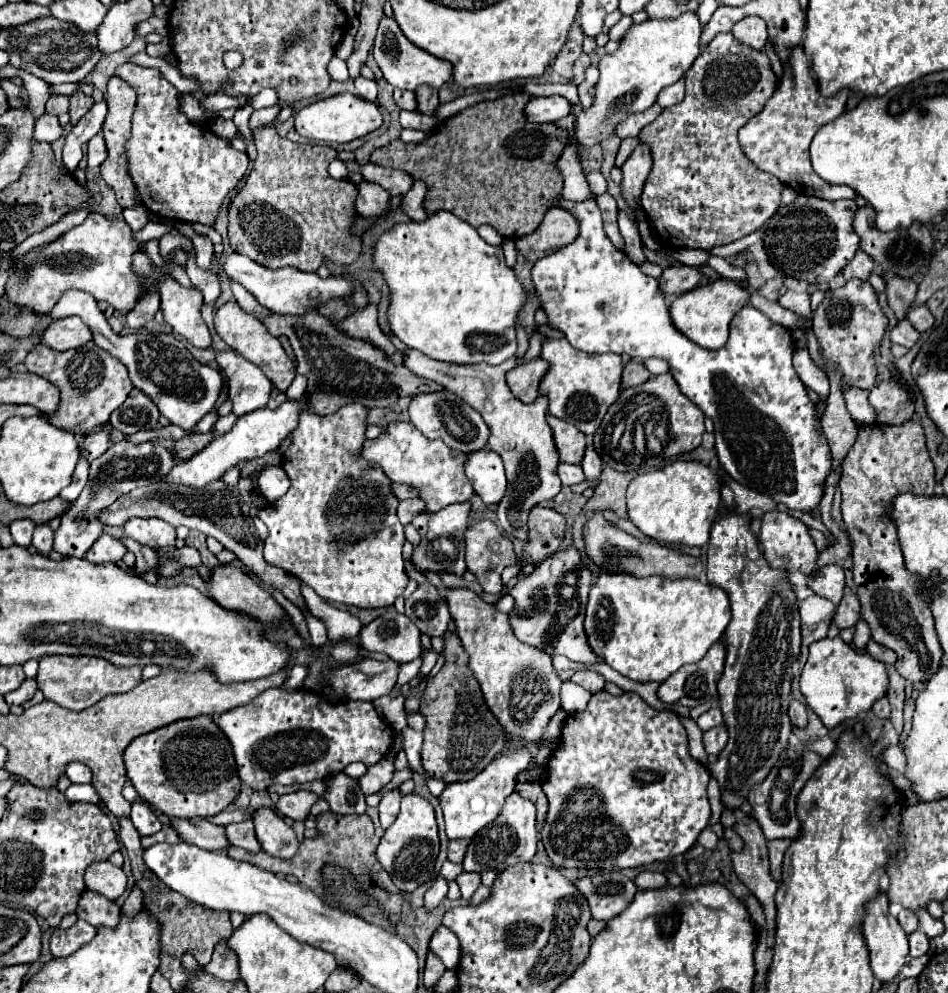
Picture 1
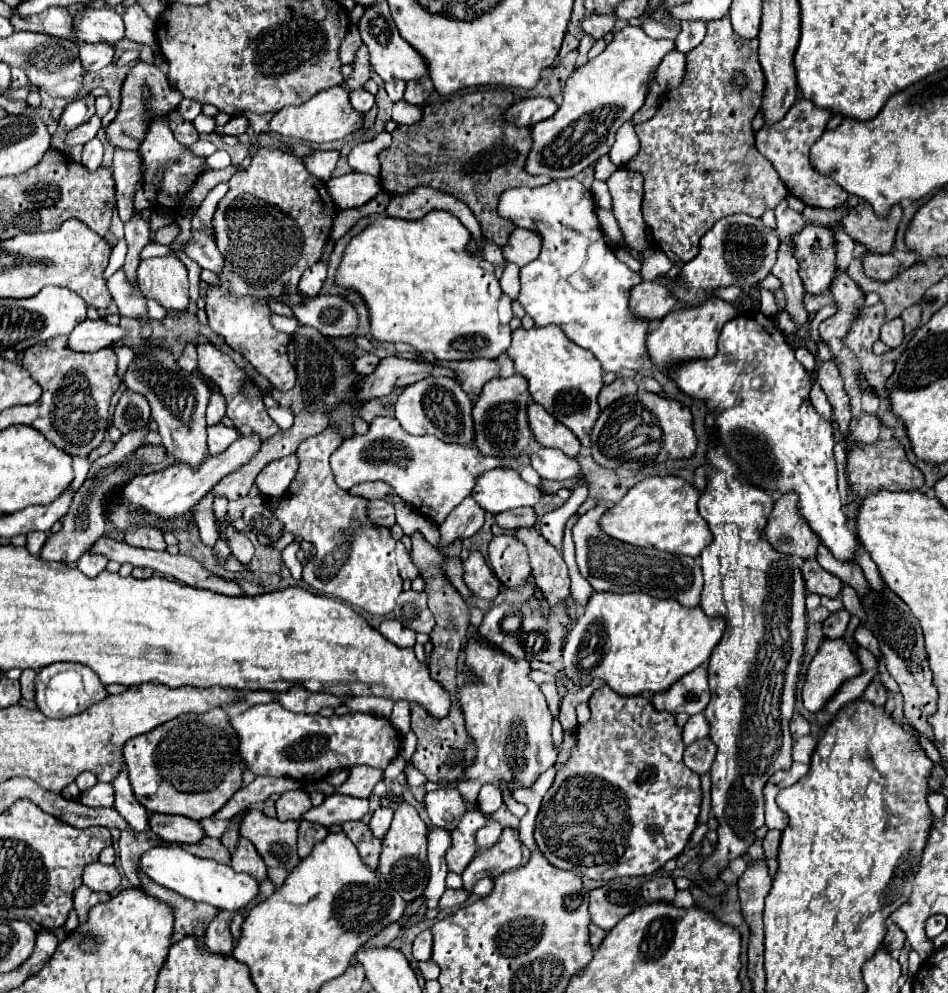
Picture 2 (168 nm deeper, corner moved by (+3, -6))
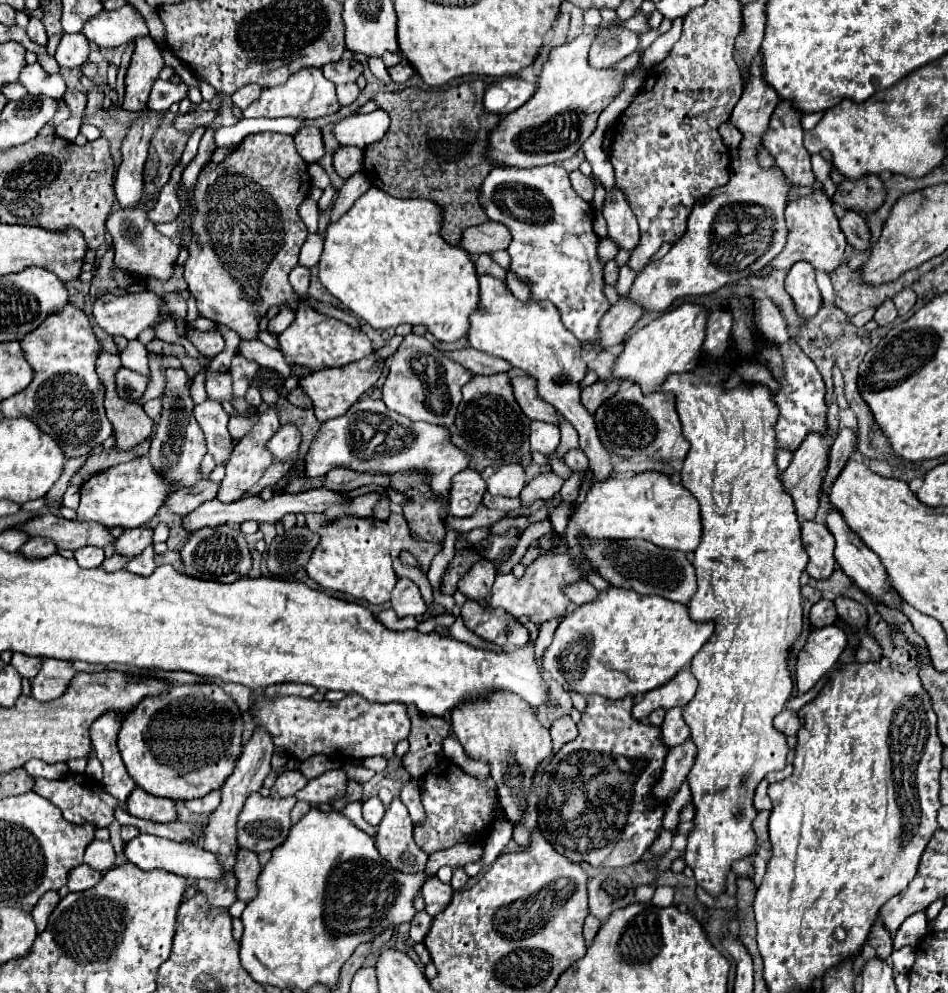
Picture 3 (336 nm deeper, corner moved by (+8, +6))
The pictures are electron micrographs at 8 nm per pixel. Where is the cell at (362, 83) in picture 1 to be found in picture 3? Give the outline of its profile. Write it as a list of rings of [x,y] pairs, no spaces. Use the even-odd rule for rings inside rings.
[[[356,83],[338,85],[338,87],[336,87],[336,91],[338,91],[338,101],[340,101],[342,105],[350,105],[350,103],[354,103],[354,101],[356,101],[356,97],[360,95],[360,87],[358,87]]]

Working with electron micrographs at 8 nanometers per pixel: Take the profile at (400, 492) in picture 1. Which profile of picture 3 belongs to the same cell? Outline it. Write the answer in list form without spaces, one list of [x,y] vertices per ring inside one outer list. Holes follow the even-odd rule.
[[[336,469],[336,471],[326,473],[326,487],[328,489],[354,491],[354,489],[366,487],[366,485],[382,485],[382,487],[388,487],[390,485],[390,477],[388,475],[356,473],[356,471],[348,471],[348,469]]]

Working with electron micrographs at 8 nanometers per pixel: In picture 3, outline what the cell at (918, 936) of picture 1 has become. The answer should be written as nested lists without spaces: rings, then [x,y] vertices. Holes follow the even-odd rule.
[[[902,947],[898,951],[892,953],[892,967],[896,973],[908,973],[910,967],[914,965],[914,959],[916,959],[916,953],[914,953],[914,947]]]

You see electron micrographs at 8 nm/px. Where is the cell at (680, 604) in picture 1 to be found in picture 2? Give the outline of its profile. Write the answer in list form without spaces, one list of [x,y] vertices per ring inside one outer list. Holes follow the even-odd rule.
[[[593,591],[583,615],[575,621],[567,643],[563,645],[563,667],[567,679],[577,687],[589,685],[595,677],[603,679],[619,695],[663,693],[677,679],[707,663],[711,651],[721,641],[725,631],[723,619],[711,619],[701,607],[687,609],[673,599],[655,599],[645,593],[597,593]]]

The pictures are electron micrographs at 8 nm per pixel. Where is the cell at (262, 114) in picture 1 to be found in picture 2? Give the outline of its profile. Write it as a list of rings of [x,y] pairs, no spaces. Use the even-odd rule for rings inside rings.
[[[235,115],[235,117],[229,119],[227,125],[215,125],[213,133],[217,133],[217,135],[235,135],[235,137],[239,137],[241,133],[245,133],[247,125],[249,125],[249,121],[247,121],[245,117]]]

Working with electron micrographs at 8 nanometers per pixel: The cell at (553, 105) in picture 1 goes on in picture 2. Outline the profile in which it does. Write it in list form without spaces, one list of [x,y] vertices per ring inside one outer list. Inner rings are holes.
[[[527,97],[515,101],[505,111],[505,121],[519,127],[533,127],[557,111],[557,103],[551,97]]]

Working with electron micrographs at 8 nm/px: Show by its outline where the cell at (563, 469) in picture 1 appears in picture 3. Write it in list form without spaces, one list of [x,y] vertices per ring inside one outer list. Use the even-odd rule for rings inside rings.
[[[532,421],[530,423],[530,449],[540,451],[542,455],[550,455],[560,445],[560,429],[550,423]]]

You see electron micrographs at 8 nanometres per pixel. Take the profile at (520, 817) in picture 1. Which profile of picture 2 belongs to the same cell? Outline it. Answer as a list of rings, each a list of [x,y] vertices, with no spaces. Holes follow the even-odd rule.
[[[505,829],[505,831],[501,833],[499,843],[497,843],[495,847],[487,849],[487,851],[477,851],[475,859],[469,863],[469,867],[467,867],[467,869],[463,871],[463,875],[461,875],[461,877],[463,877],[463,889],[471,893],[477,879],[481,879],[481,877],[497,877],[497,875],[501,875],[501,873],[507,871],[507,869],[519,867],[519,863],[521,863],[521,841],[517,839],[517,831]]]

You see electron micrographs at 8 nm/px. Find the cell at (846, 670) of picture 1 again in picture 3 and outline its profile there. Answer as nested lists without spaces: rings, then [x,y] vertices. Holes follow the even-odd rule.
[[[822,627],[814,629],[806,641],[806,647],[798,655],[796,663],[796,685],[800,693],[812,689],[822,675],[826,675],[836,661],[840,659],[842,651],[846,649],[846,633],[836,627]]]

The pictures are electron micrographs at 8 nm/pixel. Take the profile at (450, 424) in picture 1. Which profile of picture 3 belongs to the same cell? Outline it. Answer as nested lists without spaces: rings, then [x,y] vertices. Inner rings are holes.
[[[408,335],[390,359],[390,373],[382,387],[382,401],[390,407],[390,411],[396,411],[412,421],[452,427],[458,403],[462,399],[460,389],[470,381],[470,377],[472,375],[464,367],[434,349],[430,341],[420,335]]]

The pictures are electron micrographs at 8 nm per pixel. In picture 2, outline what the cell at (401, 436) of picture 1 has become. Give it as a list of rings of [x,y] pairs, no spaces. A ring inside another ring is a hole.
[[[375,417],[365,435],[351,435],[331,455],[331,469],[341,489],[351,489],[363,481],[385,481],[405,503],[437,525],[441,525],[445,517],[473,491],[479,475],[499,465],[507,465],[517,471],[526,483],[541,489],[542,480],[531,467],[527,455],[519,459],[487,457],[481,455],[477,447],[445,443],[433,435],[415,437],[409,435],[395,417]]]

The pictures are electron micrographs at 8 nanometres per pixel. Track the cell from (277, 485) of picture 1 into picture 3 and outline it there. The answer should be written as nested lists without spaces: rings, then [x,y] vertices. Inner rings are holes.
[[[282,425],[276,431],[276,435],[266,443],[266,449],[280,463],[294,459],[298,453],[298,447],[300,447],[300,431],[294,425]]]

